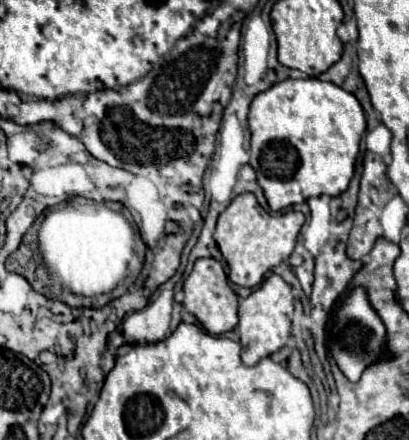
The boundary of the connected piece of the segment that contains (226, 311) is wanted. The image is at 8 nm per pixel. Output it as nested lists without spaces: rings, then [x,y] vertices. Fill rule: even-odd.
[[[199,258],[195,262],[193,272],[189,274],[189,278],[183,284],[183,292],[185,292],[183,308],[187,312],[191,312],[209,334],[223,334],[223,332],[229,332],[237,326],[237,322],[239,322],[237,320],[239,298],[231,290],[221,262],[217,262],[215,258]]]

